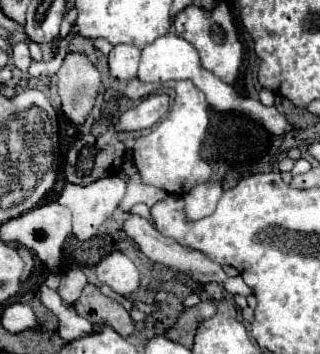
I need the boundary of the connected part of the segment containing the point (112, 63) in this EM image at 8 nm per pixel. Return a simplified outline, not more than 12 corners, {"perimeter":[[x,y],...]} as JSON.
{"perimeter":[[117,44],[109,70],[119,80],[137,76],[141,48]]}

